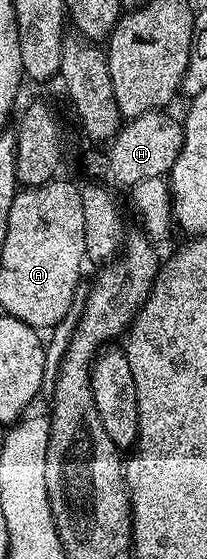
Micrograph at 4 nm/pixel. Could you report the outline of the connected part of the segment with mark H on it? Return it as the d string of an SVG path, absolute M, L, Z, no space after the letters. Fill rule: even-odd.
M149 111L140 118L125 122L117 137L111 140L106 149L109 151L94 149L87 157L86 171L92 176L89 178L108 187L130 189L146 179L169 174L183 147L183 129L179 120L176 121L168 114L170 113L166 111Z

